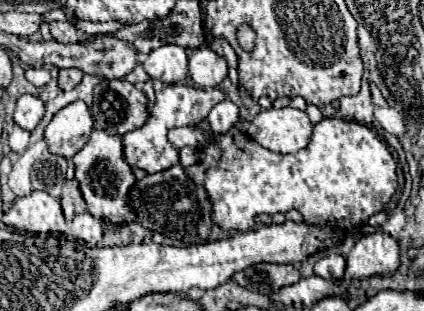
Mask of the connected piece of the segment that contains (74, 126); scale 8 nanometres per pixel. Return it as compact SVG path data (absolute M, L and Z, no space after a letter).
M74 101L60 109L46 127L46 143L50 153L66 159L74 157L92 133L92 115L84 101Z

